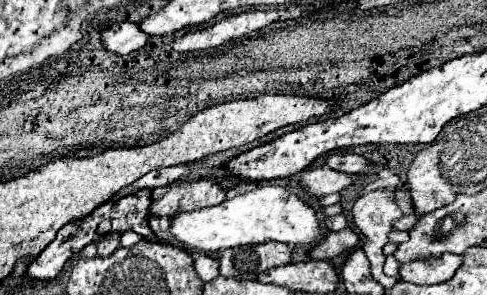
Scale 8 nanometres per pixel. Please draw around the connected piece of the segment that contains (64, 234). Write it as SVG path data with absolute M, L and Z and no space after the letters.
M87 215L83 219L63 225L57 237L39 253L35 261L29 263L27 275L33 279L53 279L63 269L75 253L79 253L87 243L97 241L101 235L97 231L103 217Z

